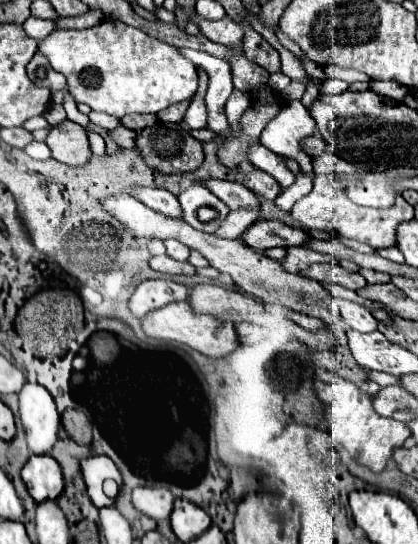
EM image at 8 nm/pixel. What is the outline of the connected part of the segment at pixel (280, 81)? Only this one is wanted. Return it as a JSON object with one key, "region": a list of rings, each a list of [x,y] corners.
{"region":[[[277,72],[270,75],[268,84],[275,91],[282,91],[286,88],[291,82],[291,79],[283,74],[282,72]]]}

